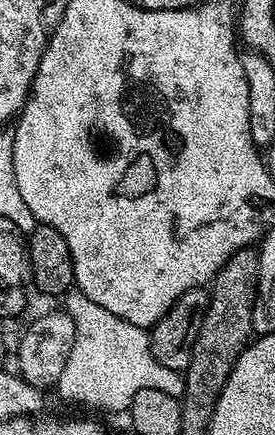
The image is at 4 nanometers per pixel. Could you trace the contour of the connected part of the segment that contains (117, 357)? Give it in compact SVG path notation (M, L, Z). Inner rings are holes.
M79 289L69 291L62 303L74 321L76 334L74 349L70 349L70 358L66 360L66 369L62 369L58 384L62 398L72 403L85 403L88 407L102 407L106 411L127 412L138 389L162 389L162 393L183 396L181 372L158 363L151 351L149 332L141 324L114 317L110 309L94 305L94 301Z

